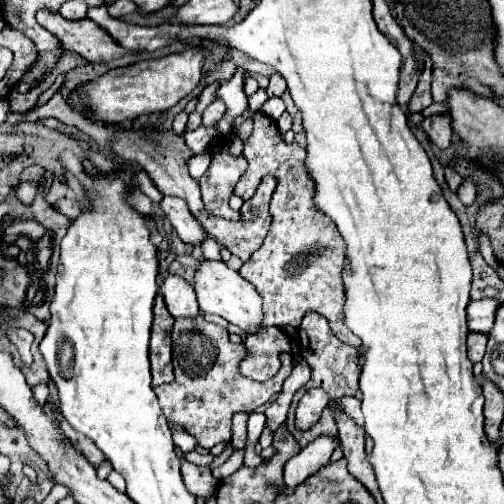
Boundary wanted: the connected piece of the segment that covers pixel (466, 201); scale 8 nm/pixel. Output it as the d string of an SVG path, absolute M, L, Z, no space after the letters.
M468 177L467 180L463 181L456 193L465 206L471 205L476 198L475 185L470 178Z

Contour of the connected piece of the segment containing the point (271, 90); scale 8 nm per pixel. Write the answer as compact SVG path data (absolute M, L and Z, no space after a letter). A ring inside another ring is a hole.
M273 73L271 75L271 79L269 79L269 87L267 87L267 95L269 97L281 97L283 95L283 91L287 89L287 83L285 83L285 79L279 75L279 73Z

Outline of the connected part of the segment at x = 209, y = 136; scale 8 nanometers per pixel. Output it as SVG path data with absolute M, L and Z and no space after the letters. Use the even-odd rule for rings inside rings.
M198 127L197 129L186 132L183 136L187 146L194 154L202 154L209 152L209 143L213 143L213 139L217 139L219 131L215 127Z

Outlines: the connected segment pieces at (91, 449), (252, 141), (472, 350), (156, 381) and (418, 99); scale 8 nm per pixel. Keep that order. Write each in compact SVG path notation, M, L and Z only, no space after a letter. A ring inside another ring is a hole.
M53 407L53 411L57 413L57 417L59 417L59 421L61 421L61 429L65 431L65 435L71 439L71 445L97 469L103 461L105 461L105 455L95 447L95 443L91 443L91 439L87 439L85 435L81 435L81 433L77 433L77 431L73 431L69 425L65 425L63 421L65 419L61 419L61 415L59 415L59 411Z
M255 113L255 129L251 133L251 137L245 141L243 145L243 155L247 157L249 161L249 167L245 171L245 175L239 179L237 187L235 187L235 195L239 197L251 197L259 185L259 181L265 177L265 175L271 175L275 177L277 181L277 187L273 191L273 197L271 197L271 205L269 205L269 211L273 215L273 221L271 221L271 229L267 233L267 239L265 243L261 245L261 249L257 249L251 259L247 263L241 265L239 273L255 285L257 293L261 295L263 299L263 323L265 325L277 325L277 327L299 327L303 315L307 311L317 311L321 313L331 329L333 329L333 335L347 343L347 345L353 345L353 347L359 347L361 341L357 339L357 335L353 335L345 325L343 325L343 287L341 287L341 267L345 263L345 243L337 231L337 225L327 217L327 215L321 215L321 211L317 211L313 207L313 183L303 167L303 159L305 159L305 149L299 147L297 143L291 143L287 145L283 139L281 139L281 133L277 129L277 123L265 115L259 115Z
M473 331L469 333L469 337L467 337L467 353L469 353L469 359L473 363L477 363L477 361L483 359L487 339L489 339L487 333L473 333Z
M163 295L155 297L155 321L151 327L151 345L149 345L149 359L151 359L151 375L153 387L173 381L173 363L171 363L171 331L173 331L173 315L167 311Z
M423 53L425 57L425 65L423 65L423 73L419 77L419 85L417 85L417 91L413 93L413 99L409 101L409 111L423 111L425 107L429 107L433 103L433 97L431 97L431 79L433 79L433 61L427 53Z

